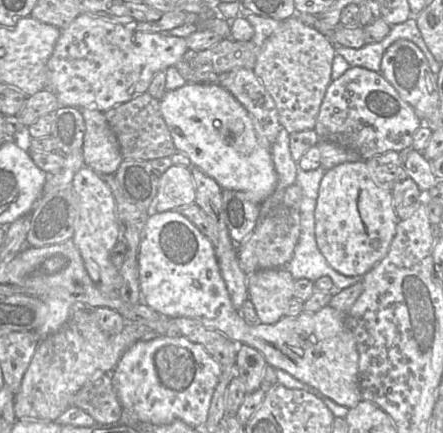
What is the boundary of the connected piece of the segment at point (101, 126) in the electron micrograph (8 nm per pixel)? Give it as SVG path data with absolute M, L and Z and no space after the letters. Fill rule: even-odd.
M81 108L85 123L82 152L85 166L99 175L114 174L123 157L115 134L104 113L91 108Z

